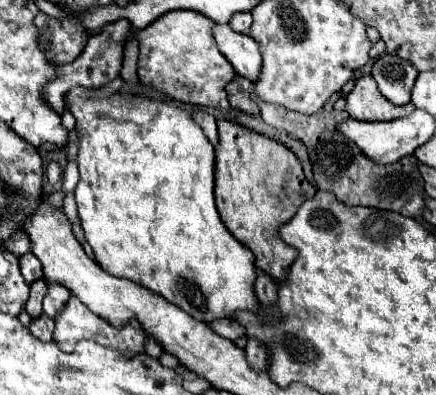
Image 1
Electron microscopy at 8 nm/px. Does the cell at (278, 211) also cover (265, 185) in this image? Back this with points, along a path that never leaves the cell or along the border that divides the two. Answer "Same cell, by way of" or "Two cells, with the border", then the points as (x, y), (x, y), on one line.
Same cell, by way of (268, 202)

